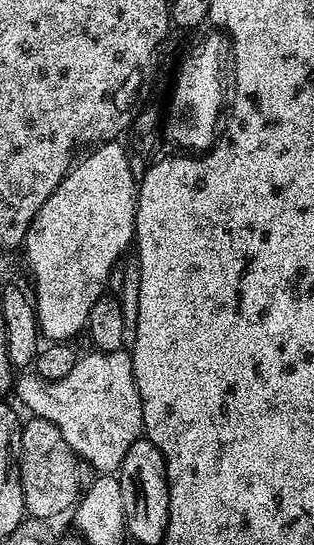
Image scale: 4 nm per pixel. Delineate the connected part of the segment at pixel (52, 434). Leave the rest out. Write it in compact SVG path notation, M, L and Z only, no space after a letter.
M39 416L21 426L21 485L26 513L37 520L53 520L72 509L82 495L75 466L79 457L67 444L59 428Z

